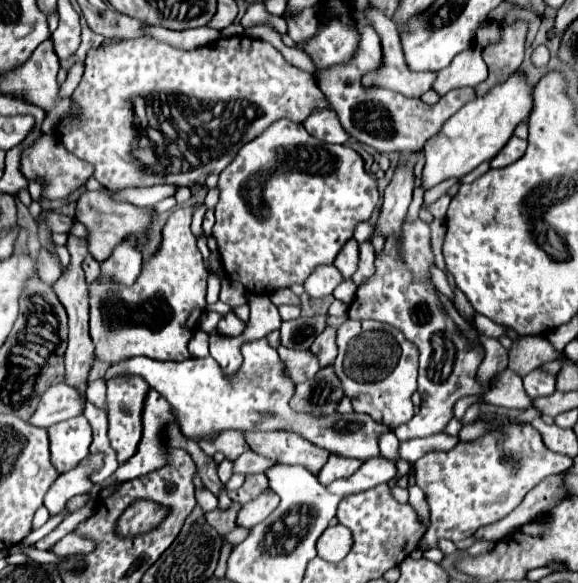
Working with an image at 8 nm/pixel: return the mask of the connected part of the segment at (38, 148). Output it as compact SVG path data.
M39 135L29 147L21 151L21 165L19 165L23 177L27 181L41 181L43 185L43 199L65 199L73 191L85 187L85 183L93 177L93 165L81 161L73 153L69 153L63 143L55 135Z

